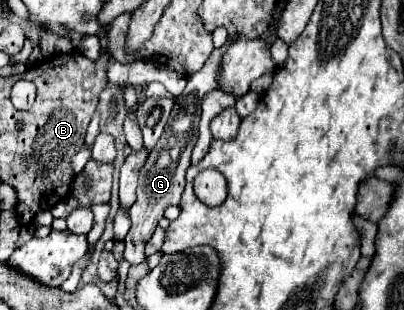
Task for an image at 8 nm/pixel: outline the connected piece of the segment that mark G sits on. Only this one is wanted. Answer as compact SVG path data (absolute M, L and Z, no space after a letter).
M229 39L221 49L215 49L211 53L211 57L205 61L205 65L197 73L187 77L187 87L175 99L169 123L165 125L163 135L159 137L157 145L153 147L151 157L147 159L147 165L143 165L143 169L139 173L137 201L129 209L131 229L129 229L127 237L125 237L125 251L123 251L123 257L125 257L125 261L129 265L139 265L139 263L145 261L145 243L151 239L159 219L163 217L163 213L165 213L165 209L169 205L177 205L179 203L179 197L181 197L181 193L185 189L185 171L191 165L191 151L193 151L195 141L197 141L197 127L199 127L199 117L201 117L201 101L203 101L205 93L217 89L215 81L217 81L217 71L219 71L219 55L231 43L233 41Z

